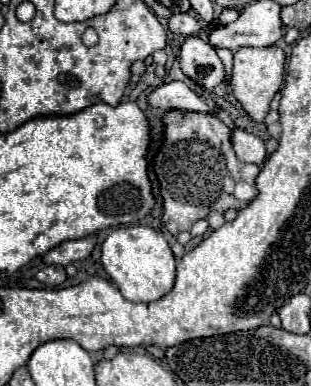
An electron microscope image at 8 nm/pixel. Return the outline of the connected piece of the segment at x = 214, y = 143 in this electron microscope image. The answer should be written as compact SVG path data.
M171 110L163 116L165 144L155 154L155 174L161 184L163 196L163 224L177 236L191 230L191 226L207 218L209 212L225 212L229 208L243 210L257 196L255 178L257 164L245 164L235 156L231 144L231 128L227 128L215 116L197 112Z

